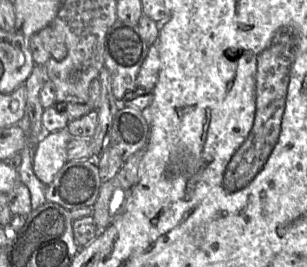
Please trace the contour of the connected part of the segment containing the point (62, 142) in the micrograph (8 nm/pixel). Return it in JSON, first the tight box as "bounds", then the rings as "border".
{"bounds":[32,128,72,186],"border":[[[68,128],[45,132],[35,147],[32,157],[33,171],[46,186],[64,166],[67,160],[67,144],[72,136]]]}

